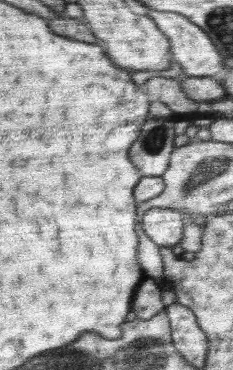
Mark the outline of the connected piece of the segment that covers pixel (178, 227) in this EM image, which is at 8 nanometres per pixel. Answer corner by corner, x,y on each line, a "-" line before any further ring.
148,209
142,217
142,226
147,241
158,247
171,247
182,240
186,219
175,209

